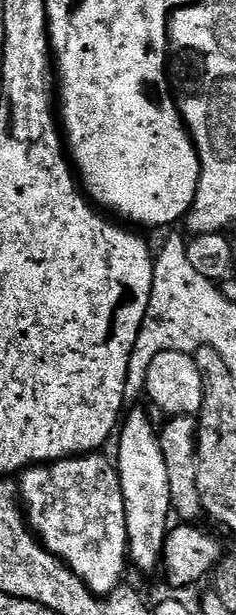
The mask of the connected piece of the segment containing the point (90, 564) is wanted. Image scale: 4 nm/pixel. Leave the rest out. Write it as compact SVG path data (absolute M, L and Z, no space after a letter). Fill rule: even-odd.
M105 454L70 456L67 460L55 460L52 464L27 468L19 476L19 500L30 529L36 533L45 549L52 556L60 558L98 598L104 598L122 587L121 575L125 572L125 564L127 568L129 554L127 514L117 465L110 457L108 460L101 455Z

